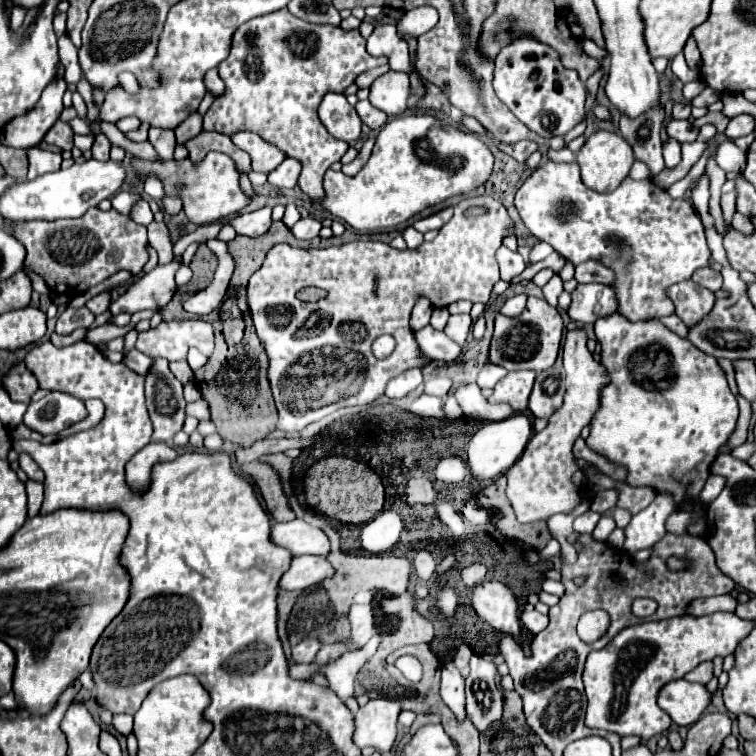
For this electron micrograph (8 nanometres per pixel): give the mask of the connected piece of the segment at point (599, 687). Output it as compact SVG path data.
M711 613L705 617L675 617L665 621L651 621L635 627L623 629L605 649L591 651L585 663L583 683L589 699L585 723L595 729L613 731L621 737L639 735L643 741L651 739L657 733L663 733L671 725L671 717L657 705L657 695L667 681L681 679L687 671L697 667L703 661L711 661L717 655L727 657L735 651L739 641L743 641L753 629L753 621L739 619L735 613Z

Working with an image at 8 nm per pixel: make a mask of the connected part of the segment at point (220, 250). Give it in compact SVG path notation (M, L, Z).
M213 239L213 241L207 241L207 247L217 255L219 267L215 271L211 285L185 301L185 305L183 305L185 311L189 311L193 315L209 315L209 313L221 309L223 301L227 299L229 281L231 281L231 275L233 275L233 269L235 269L235 261L229 253L227 243Z

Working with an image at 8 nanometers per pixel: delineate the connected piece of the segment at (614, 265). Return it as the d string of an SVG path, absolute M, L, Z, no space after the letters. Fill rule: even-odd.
M573 161L573 163L545 163L541 165L539 169L535 169L535 173L531 177L525 179L525 183L521 185L521 189L517 191L515 195L515 207L523 219L523 223L527 225L527 229L539 239L539 241L547 241L561 257L565 257L567 261L571 263L583 263L587 259L597 259L597 261L603 261L607 267L611 267L615 271L615 295L619 299L619 313L623 313L625 317L629 317L629 321L649 321L649 317L665 317L665 315L671 315L673 313L673 303L671 299L665 295L665 289L673 283L679 283L679 281L685 281L685 279L691 279L691 275L701 269L701 267L707 267L711 263L711 251L707 247L707 241L705 241L705 233L703 233L703 225L701 225L701 219L697 217L693 205L687 201L687 199L671 199L669 193L665 189L659 189L651 179L645 179L645 181L633 181L633 179L625 179L615 191L611 193L595 193L591 189L587 189L581 181L581 173L579 173L579 165Z

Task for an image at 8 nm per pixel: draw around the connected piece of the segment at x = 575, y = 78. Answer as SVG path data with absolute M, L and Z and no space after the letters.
M523 35L499 51L495 57L493 89L511 113L541 137L565 135L585 117L583 81L575 71L561 65L559 53L551 45L543 45L531 35Z

